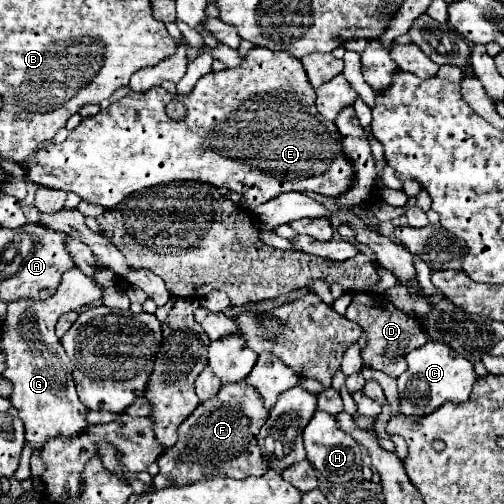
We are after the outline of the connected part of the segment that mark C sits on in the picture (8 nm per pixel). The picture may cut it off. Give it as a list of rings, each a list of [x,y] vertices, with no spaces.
[[[426,343],[422,349],[410,351],[406,355],[406,363],[408,363],[408,369],[398,377],[398,397],[400,397],[400,413],[402,415],[406,415],[406,417],[424,417],[424,415],[432,413],[434,409],[438,409],[440,405],[448,403],[448,401],[452,401],[452,403],[468,401],[472,385],[476,381],[474,367],[468,359],[454,353],[448,345],[444,345],[444,343]]]

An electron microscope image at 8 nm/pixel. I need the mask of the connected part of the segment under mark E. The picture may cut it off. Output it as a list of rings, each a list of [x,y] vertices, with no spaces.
[[[254,47],[238,67],[200,77],[190,95],[176,95],[188,111],[184,121],[174,121],[166,115],[166,105],[172,99],[174,95],[158,85],[144,93],[130,91],[124,99],[102,109],[96,117],[82,119],[64,143],[46,143],[32,153],[24,163],[28,181],[48,189],[72,191],[84,201],[104,209],[114,209],[134,191],[172,181],[200,181],[214,187],[226,187],[240,193],[246,199],[248,209],[288,191],[312,191],[338,197],[350,189],[354,171],[352,163],[342,153],[340,133],[332,121],[316,111],[316,93],[304,73],[302,61],[290,53]]]

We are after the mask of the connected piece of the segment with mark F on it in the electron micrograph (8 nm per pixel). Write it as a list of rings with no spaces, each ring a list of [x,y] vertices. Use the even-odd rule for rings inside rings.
[[[244,381],[222,385],[216,397],[200,403],[178,429],[178,441],[172,449],[158,459],[158,475],[154,477],[154,489],[180,487],[192,481],[204,481],[208,477],[260,477],[268,471],[258,445],[258,433],[268,421],[270,411],[264,409],[260,393]]]

